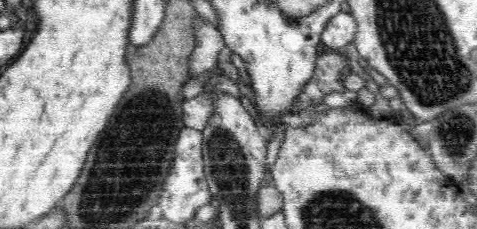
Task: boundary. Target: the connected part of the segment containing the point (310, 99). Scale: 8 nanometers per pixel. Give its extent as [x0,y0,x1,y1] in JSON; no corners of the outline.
[294,52,346,112]

